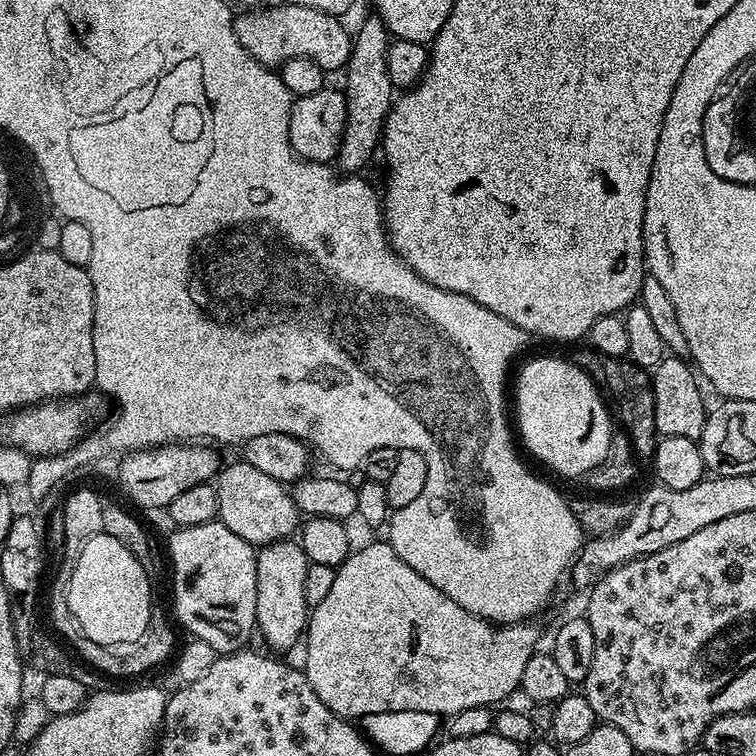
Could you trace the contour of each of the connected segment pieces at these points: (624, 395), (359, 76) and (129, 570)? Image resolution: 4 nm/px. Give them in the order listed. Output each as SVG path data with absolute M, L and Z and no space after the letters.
M591 346L580 347L584 348L571 353L572 363L592 379L613 421L618 425L619 431L628 437L637 457L644 462L651 461L652 455L656 453L658 433L654 422L654 390L649 369L638 367L631 358L620 354L602 354Z
M369 14L360 24L360 29L355 29L352 42L352 53L346 65L348 77L342 83L344 101L346 102L346 122L344 123L344 133L340 139L340 148L336 151L335 163L340 164L339 171L344 174L356 174L360 167L372 156L372 151L377 151L382 140L384 129L384 117L394 99L394 85L392 75L388 69L388 46L390 43L390 33L388 27L382 22L382 18L375 14Z
M99 532L78 554L72 565L68 583L70 614L78 622L82 634L90 642L135 645L148 632L148 623L154 611L152 584L148 581L145 565L118 538Z

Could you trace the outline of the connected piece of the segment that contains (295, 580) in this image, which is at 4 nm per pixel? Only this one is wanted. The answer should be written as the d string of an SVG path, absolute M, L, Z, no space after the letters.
M287 538L274 541L272 544L263 545L256 554L256 628L258 636L261 636L269 644L271 651L276 654L288 652L292 647L299 645L302 633L307 629L310 606L306 602L306 570L310 561L300 549L295 539Z

